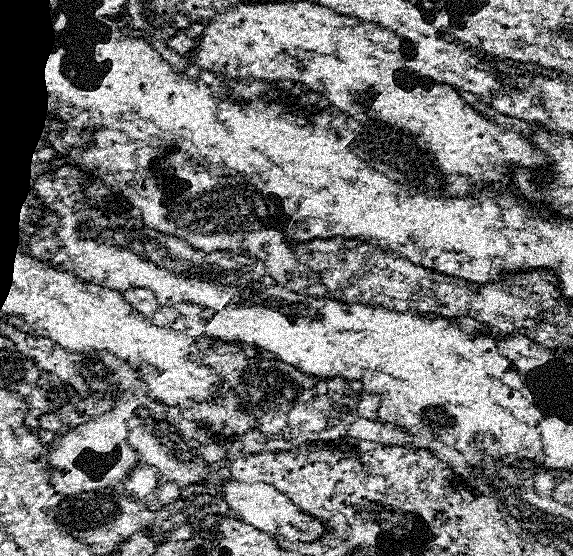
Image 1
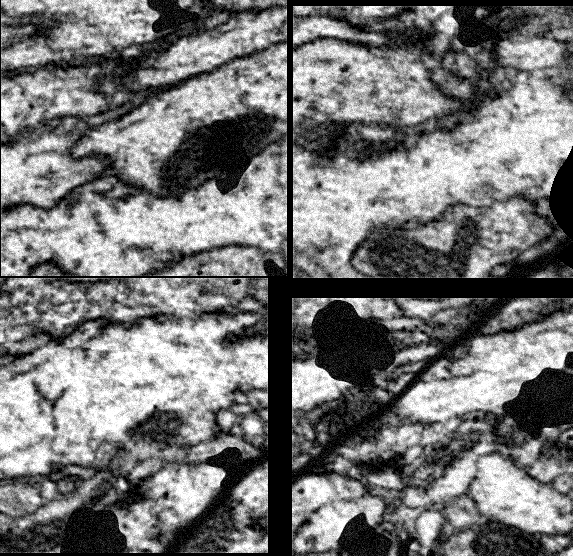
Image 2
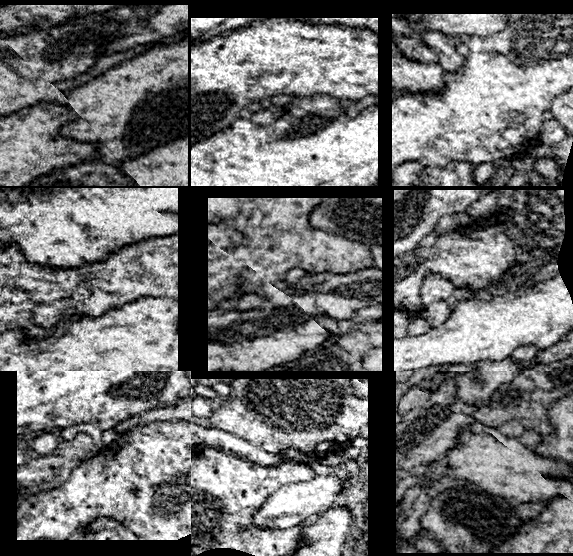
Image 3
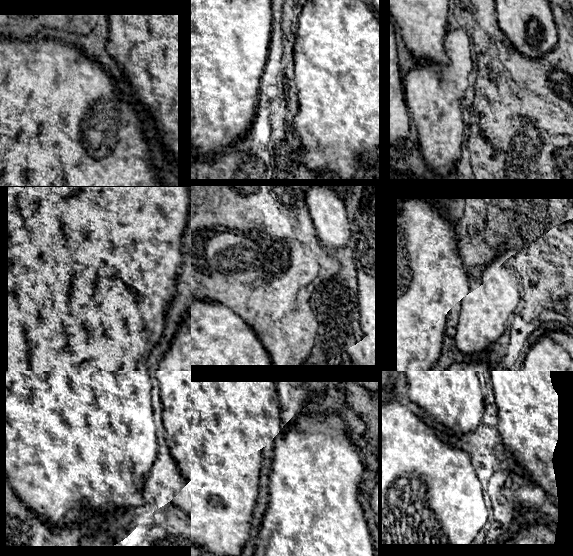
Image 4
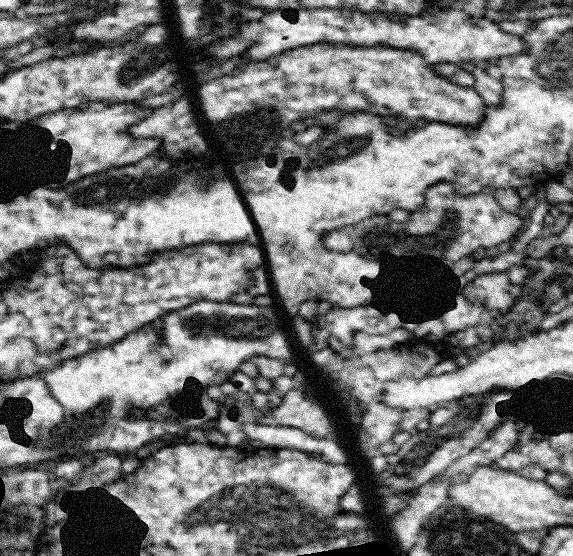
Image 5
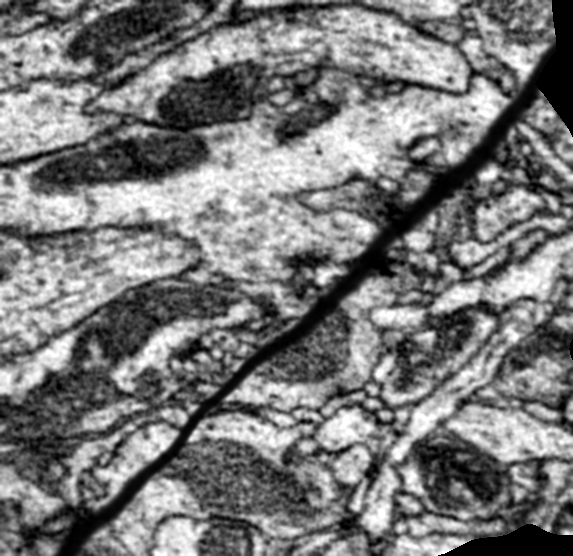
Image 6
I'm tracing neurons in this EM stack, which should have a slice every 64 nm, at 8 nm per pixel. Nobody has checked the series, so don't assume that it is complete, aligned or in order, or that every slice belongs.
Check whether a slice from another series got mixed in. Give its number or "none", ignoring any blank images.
4

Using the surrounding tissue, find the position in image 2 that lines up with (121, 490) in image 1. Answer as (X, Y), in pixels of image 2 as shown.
(476, 524)

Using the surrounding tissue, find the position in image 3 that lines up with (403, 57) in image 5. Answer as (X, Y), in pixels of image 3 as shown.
(359, 36)

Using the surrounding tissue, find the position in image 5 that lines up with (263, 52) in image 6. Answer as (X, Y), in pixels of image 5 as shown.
(286, 94)

